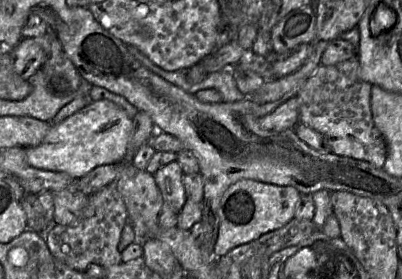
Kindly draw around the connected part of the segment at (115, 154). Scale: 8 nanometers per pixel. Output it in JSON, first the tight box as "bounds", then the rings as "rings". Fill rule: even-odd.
{"bounds":[26,101,133,178],"rings":[[[91,101],[61,122],[50,124],[43,141],[26,148],[26,160],[34,168],[65,172],[82,178],[101,165],[120,163],[128,154],[133,119],[111,101]]]}

